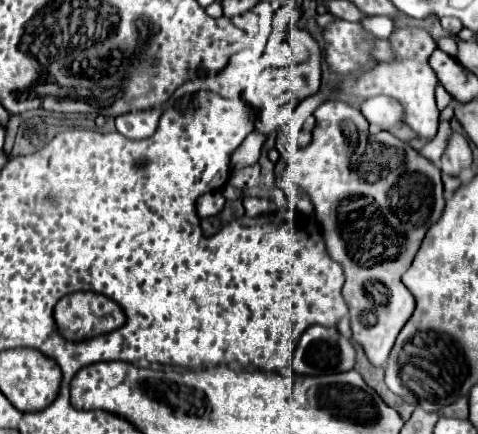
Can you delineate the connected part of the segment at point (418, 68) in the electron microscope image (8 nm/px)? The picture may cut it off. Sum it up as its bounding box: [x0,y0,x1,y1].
[340,27,440,141]

